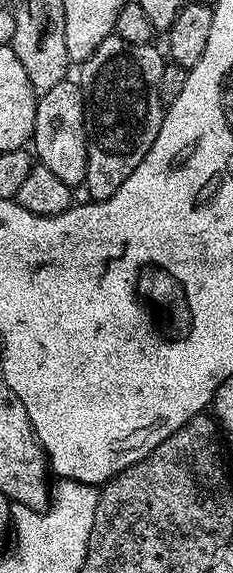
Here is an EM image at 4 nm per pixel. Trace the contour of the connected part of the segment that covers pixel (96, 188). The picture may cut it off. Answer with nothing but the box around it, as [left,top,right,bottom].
[76,34,164,202]

